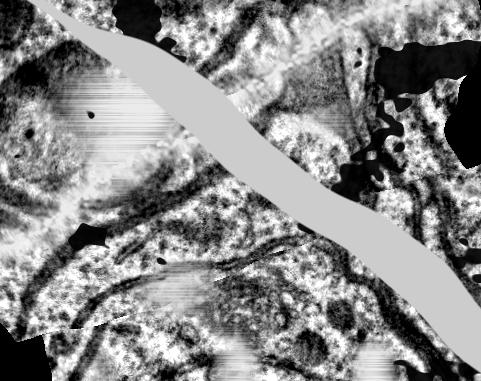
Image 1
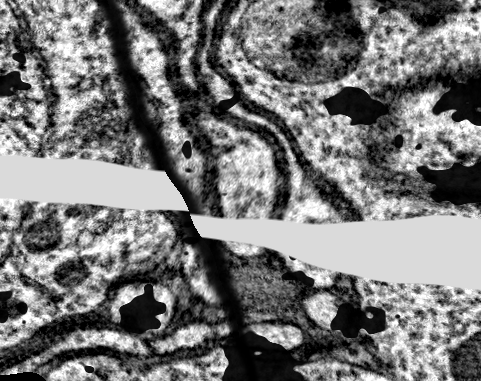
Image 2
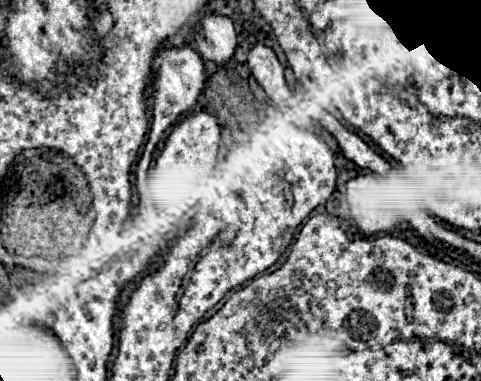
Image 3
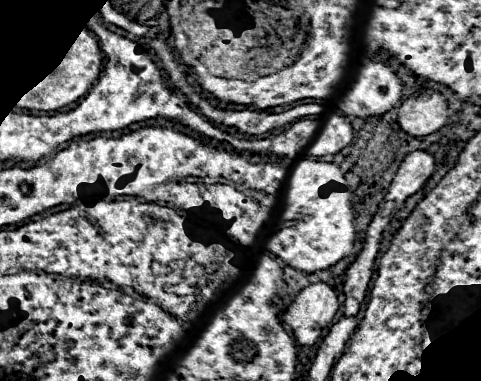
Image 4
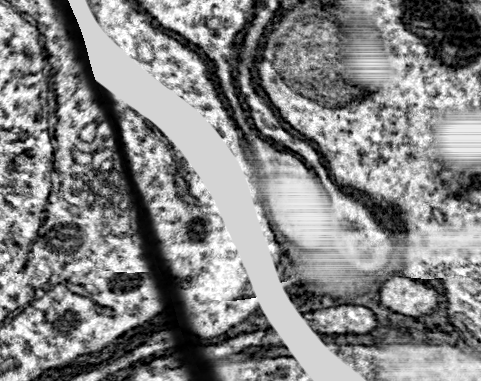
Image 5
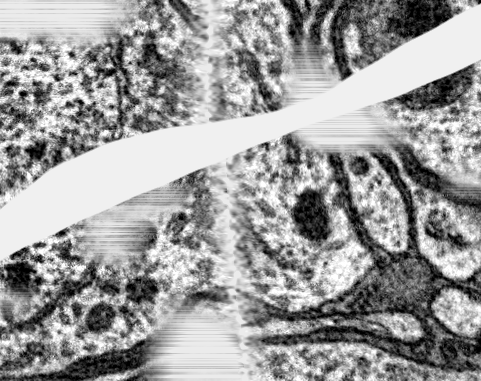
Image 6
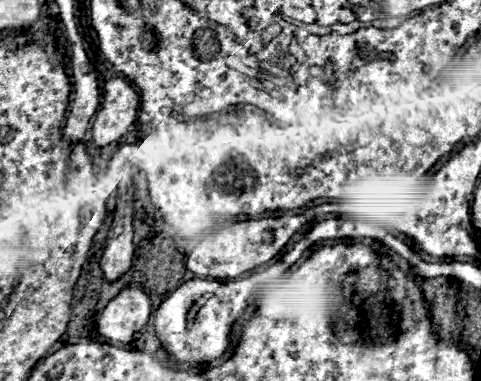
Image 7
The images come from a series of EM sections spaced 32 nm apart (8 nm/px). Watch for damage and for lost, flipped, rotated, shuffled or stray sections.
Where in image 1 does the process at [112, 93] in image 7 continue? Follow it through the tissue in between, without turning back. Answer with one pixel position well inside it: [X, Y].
[395, 212]

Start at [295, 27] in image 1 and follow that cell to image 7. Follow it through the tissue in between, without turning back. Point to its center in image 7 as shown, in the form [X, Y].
[126, 314]

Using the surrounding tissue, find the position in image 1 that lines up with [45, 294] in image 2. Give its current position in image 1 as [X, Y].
[367, 337]

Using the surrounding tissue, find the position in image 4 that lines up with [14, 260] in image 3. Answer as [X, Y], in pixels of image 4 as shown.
[170, 18]

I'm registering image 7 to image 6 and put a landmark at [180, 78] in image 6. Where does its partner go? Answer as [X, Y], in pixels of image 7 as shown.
[342, 84]

